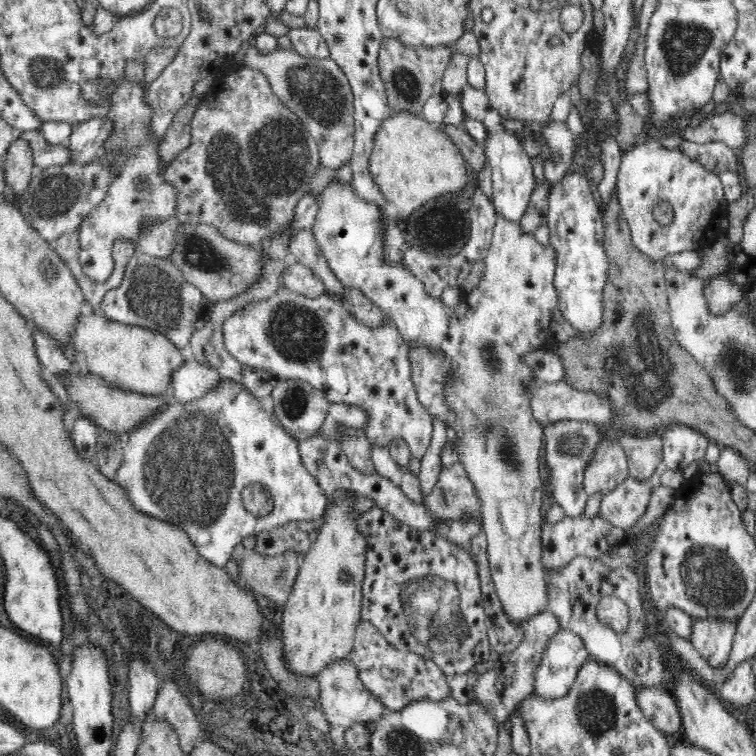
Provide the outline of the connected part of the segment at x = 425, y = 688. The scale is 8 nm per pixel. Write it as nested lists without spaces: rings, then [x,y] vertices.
[[[364,619],[358,623],[355,636],[355,644],[348,658],[353,666],[356,666],[361,686],[364,686],[385,710],[400,711],[407,704],[416,701],[438,701],[449,695],[448,676],[432,659],[390,645],[384,635]]]

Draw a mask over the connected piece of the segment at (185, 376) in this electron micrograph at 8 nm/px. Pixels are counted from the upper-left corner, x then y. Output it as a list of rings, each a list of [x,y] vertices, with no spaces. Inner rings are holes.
[[[198,361],[184,362],[172,374],[169,394],[178,404],[186,404],[203,398],[208,392],[218,390],[224,384],[224,378],[216,369],[210,368]]]

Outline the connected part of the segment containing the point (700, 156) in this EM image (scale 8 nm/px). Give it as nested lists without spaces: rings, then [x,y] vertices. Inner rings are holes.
[[[682,141],[679,145],[681,152],[690,158],[696,160],[704,169],[712,173],[720,171],[735,172],[738,170],[738,162],[735,158],[732,148],[722,142],[708,142],[708,144],[696,144]]]

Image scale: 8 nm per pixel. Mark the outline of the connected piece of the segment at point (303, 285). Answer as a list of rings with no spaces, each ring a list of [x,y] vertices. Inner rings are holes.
[[[292,261],[282,270],[282,286],[312,299],[326,294],[325,284],[310,267]]]

